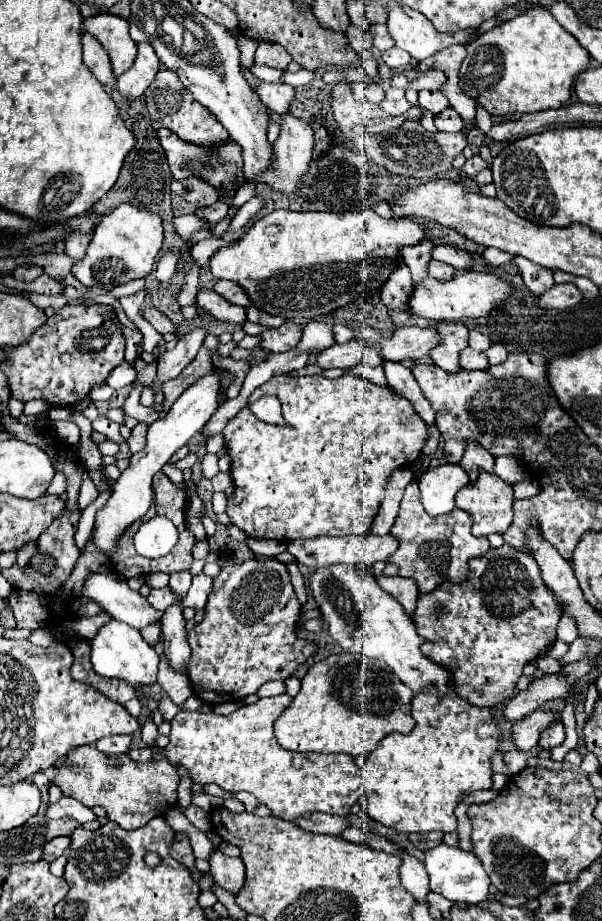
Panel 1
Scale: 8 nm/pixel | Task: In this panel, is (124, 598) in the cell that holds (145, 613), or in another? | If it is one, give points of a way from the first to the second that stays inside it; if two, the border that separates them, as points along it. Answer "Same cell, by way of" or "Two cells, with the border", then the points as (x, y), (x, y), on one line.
Same cell, by way of (139, 613)

